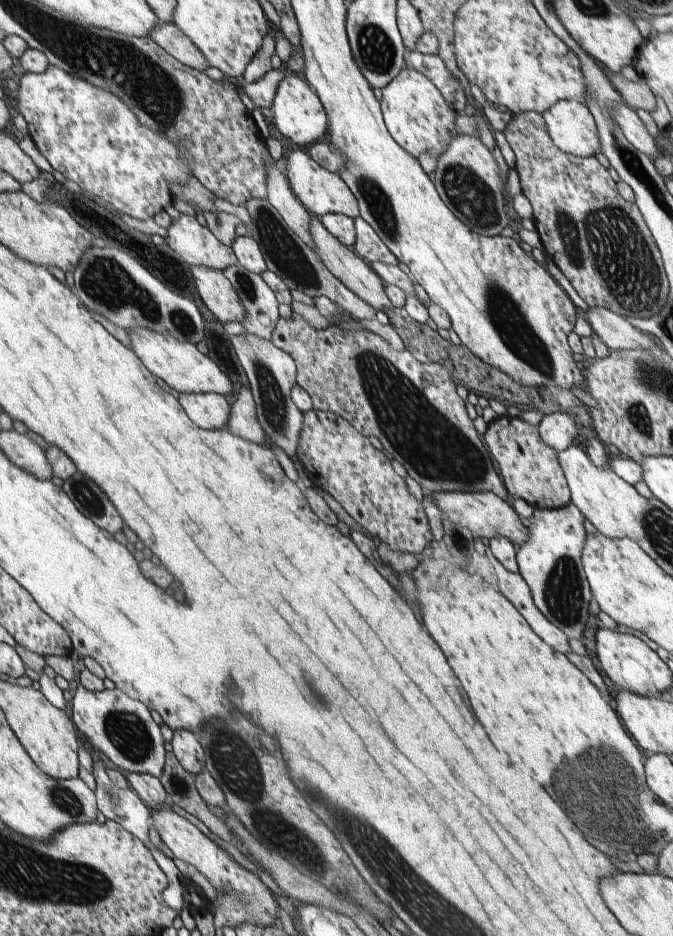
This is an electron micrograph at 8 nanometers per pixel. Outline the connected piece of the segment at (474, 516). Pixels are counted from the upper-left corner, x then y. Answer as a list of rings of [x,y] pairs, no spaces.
[[[434,493],[435,501],[442,511],[442,518],[461,524],[479,538],[507,538],[513,545],[520,546],[529,540],[529,528],[520,521],[519,514],[512,508],[511,502],[502,500],[496,493]]]

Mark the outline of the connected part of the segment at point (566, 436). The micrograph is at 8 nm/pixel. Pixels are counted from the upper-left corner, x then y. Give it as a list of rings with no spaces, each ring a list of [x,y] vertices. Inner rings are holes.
[[[569,413],[544,415],[538,430],[542,440],[555,451],[566,450],[578,442],[577,424]]]

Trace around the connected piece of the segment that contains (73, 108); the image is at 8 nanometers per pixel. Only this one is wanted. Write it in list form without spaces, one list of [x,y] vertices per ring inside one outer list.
[[[49,64],[43,73],[27,72],[27,74],[21,77],[19,84],[20,90],[17,92],[17,106],[19,106],[21,115],[26,119],[32,140],[44,158],[48,160],[54,170],[60,171],[67,180],[75,182],[79,190],[88,192],[90,197],[98,198],[98,201],[106,200],[106,202],[110,202],[110,204],[112,204],[116,210],[122,212],[122,214],[128,214],[128,216],[138,218],[138,220],[152,219],[154,215],[157,215],[160,211],[164,211],[164,208],[166,208],[168,204],[172,204],[173,194],[170,191],[170,184],[186,184],[188,178],[193,175],[191,166],[181,157],[183,142],[167,139],[164,133],[156,132],[154,129],[143,125],[137,114],[118,95],[110,92],[108,89],[100,88],[98,85],[92,84],[82,77],[71,75],[69,72],[53,64]]]

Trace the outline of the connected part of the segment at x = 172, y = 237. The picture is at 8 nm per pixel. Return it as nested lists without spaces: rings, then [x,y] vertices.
[[[181,214],[168,228],[165,241],[179,254],[179,259],[191,265],[223,271],[238,265],[231,247],[222,244],[208,227],[203,227],[196,217]]]

